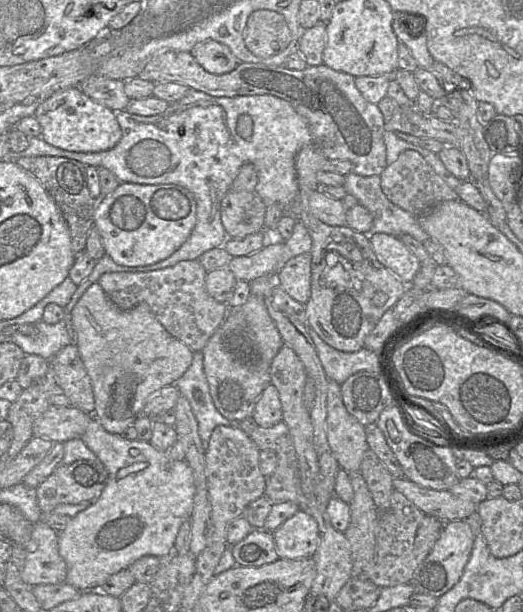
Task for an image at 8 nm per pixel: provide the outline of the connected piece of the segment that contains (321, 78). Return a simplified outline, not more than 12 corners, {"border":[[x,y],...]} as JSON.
{"border":[[191,52],[154,56],[138,78],[214,97],[288,101],[327,159],[387,166],[385,120],[355,77],[324,64],[239,62],[215,75]]}

